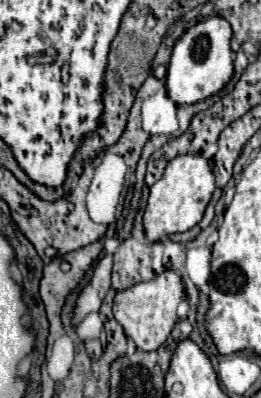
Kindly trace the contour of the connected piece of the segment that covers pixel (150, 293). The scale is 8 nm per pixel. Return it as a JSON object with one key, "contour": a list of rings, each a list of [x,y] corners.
{"contour":[[[166,270],[166,272],[158,274],[156,278],[152,278],[148,282],[140,282],[140,284],[116,294],[116,298],[114,298],[114,318],[124,328],[126,336],[132,338],[134,344],[140,350],[154,352],[172,334],[172,330],[178,322],[176,308],[178,308],[178,304],[182,302],[184,296],[186,294],[184,294],[182,278],[174,270]]]}

